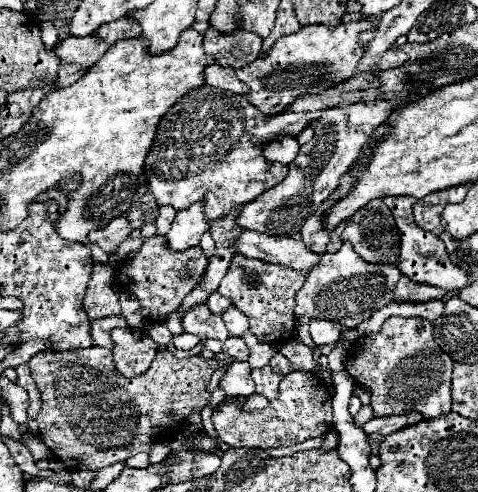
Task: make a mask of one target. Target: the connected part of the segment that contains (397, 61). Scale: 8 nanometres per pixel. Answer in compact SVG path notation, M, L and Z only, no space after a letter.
M390 47L384 57L380 59L380 69L394 69L394 67L402 67L408 61L408 55L396 47Z

